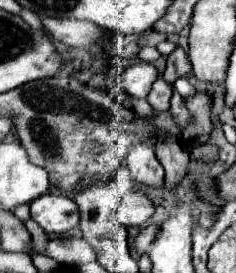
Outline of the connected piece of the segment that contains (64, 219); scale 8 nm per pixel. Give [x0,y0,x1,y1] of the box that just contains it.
[30,194,78,234]

